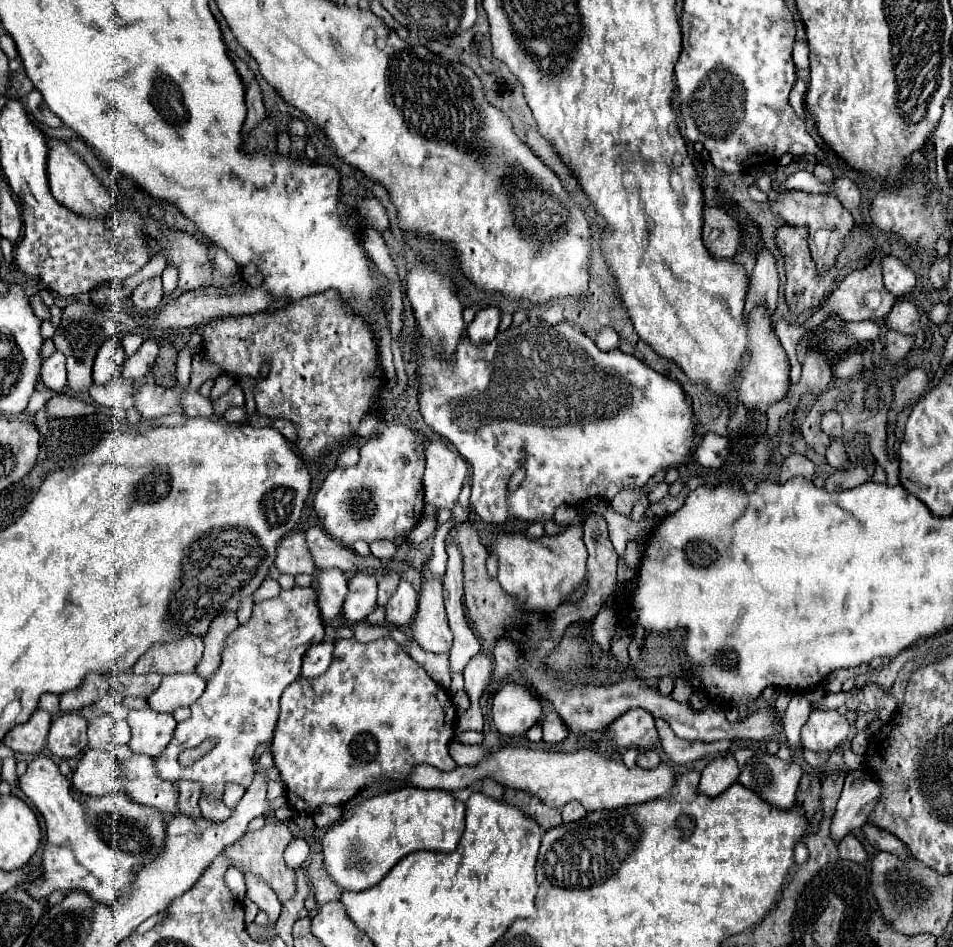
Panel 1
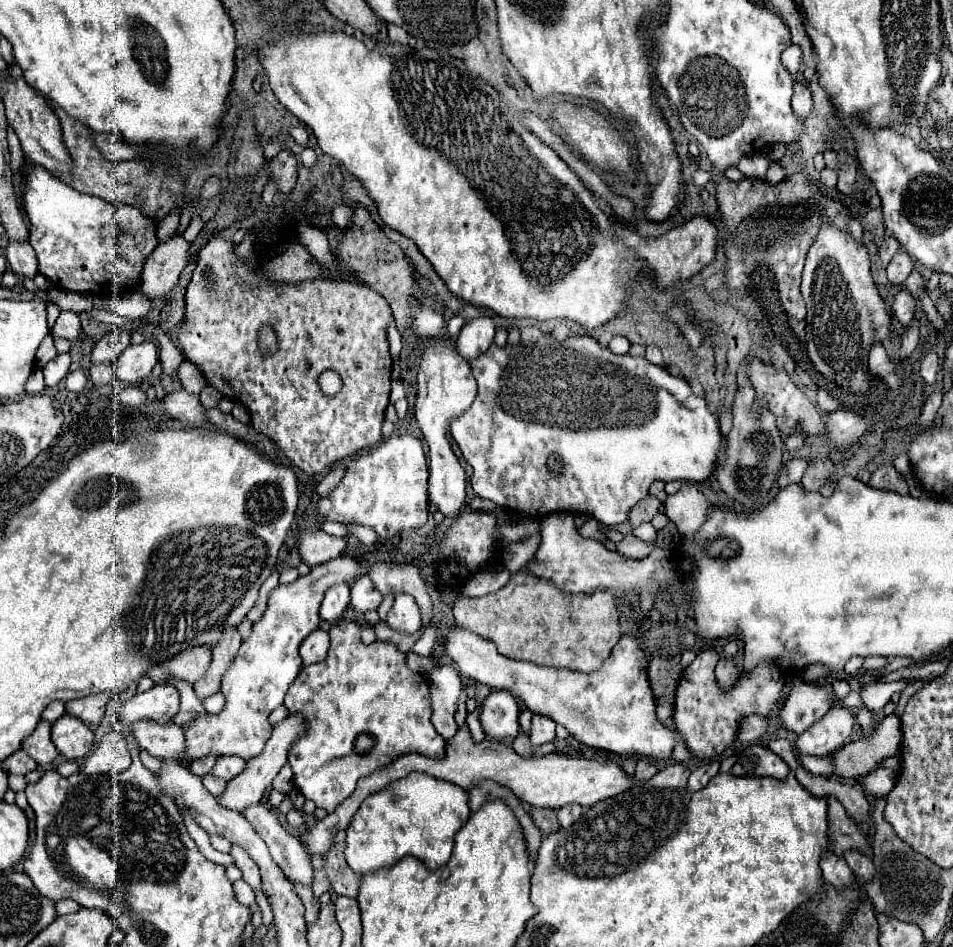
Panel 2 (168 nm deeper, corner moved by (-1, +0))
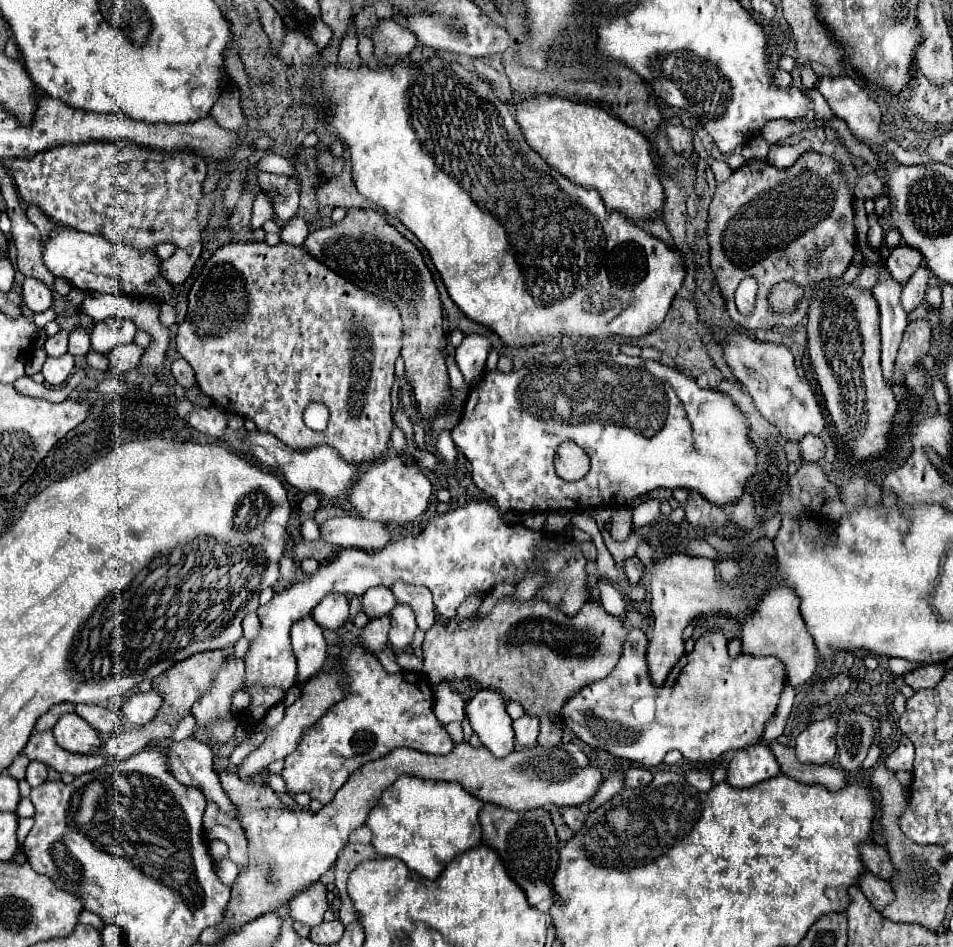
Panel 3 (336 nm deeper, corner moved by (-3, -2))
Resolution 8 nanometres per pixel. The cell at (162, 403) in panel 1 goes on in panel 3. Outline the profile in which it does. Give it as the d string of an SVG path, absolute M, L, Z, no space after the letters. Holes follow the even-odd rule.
M195 405L187 417L189 425L213 439L221 439L223 431L227 427L227 413L217 409L217 407L201 407Z

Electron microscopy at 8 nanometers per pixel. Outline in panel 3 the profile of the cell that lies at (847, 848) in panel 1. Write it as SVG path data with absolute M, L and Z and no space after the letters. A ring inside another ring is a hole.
M865 871L861 873L857 885L861 887L861 891L865 893L865 897L871 901L871 905L875 909L883 909L885 905L889 905L889 901L893 901L893 889L887 881L883 881L881 877Z

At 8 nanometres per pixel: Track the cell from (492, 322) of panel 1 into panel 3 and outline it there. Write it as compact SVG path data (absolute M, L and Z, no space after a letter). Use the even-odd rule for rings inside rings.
M465 335L455 349L455 361L469 385L475 385L485 375L485 361L491 351L491 343L485 335Z

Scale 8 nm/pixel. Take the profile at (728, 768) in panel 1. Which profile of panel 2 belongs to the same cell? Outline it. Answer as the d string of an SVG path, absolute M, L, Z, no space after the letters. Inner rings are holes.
M711 761L711 763L705 763L705 765L697 767L697 769L691 773L691 777L689 777L689 789L691 789L691 791L703 789L717 773L719 773L719 761Z

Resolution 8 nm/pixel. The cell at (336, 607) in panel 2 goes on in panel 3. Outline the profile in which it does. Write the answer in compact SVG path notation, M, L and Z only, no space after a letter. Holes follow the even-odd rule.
M329 593L317 609L311 613L311 617L321 625L323 629L337 629L341 627L349 617L349 601L341 593Z

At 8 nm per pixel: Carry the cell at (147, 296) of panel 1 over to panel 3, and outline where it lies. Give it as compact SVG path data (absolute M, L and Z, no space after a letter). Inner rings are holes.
M189 247L189 249L177 249L169 259L161 261L161 273L171 285L181 285L193 271L195 261L199 259L201 249Z

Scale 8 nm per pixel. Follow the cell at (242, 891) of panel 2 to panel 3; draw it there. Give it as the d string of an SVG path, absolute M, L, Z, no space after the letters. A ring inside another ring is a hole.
M225 859L223 863L217 865L217 875L219 875L219 879L221 879L227 887L233 887L233 883L235 883L235 879L237 879L237 875L239 875L239 867L237 867L233 861Z

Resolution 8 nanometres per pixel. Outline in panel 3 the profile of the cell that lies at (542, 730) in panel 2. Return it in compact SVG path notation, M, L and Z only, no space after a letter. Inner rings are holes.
M525 715L513 721L513 729L515 729L515 741L521 747L537 745L537 737L539 737L539 717L537 715Z

